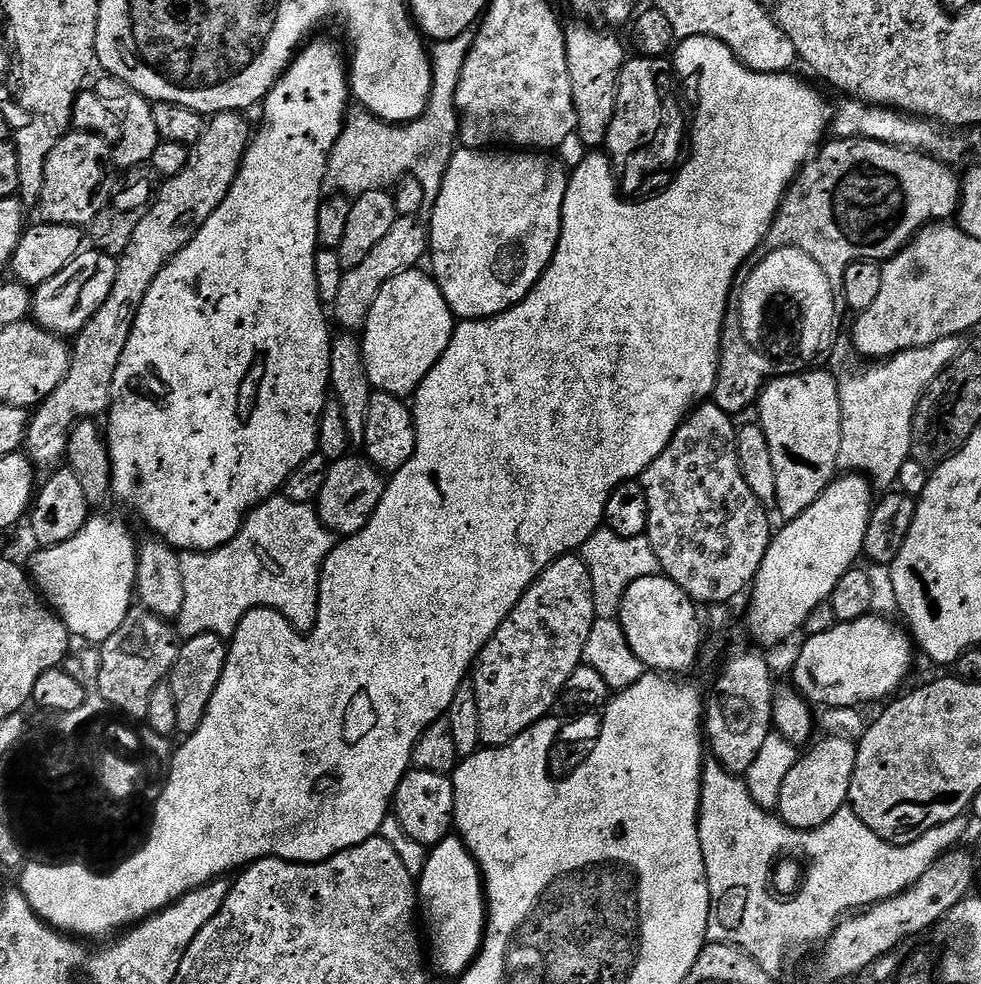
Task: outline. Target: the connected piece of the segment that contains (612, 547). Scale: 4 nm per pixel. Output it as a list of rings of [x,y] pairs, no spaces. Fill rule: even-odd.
[[[603,526],[584,543],[582,559],[590,570],[594,610],[601,620],[615,620],[619,617],[622,598],[628,587],[638,582],[638,578],[661,575],[658,554],[654,554],[654,546],[650,546],[647,535],[622,538]]]

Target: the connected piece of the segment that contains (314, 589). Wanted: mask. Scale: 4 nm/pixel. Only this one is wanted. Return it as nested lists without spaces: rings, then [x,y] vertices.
[[[283,494],[272,496],[269,500],[264,500],[249,512],[244,525],[238,530],[238,534],[230,542],[226,542],[221,548],[215,548],[213,552],[184,552],[181,555],[181,568],[183,575],[183,593],[185,598],[182,603],[182,610],[178,617],[178,632],[184,640],[194,638],[198,634],[214,634],[215,636],[223,636],[231,638],[236,632],[238,622],[252,608],[273,608],[275,612],[280,612],[297,628],[298,631],[305,634],[311,632],[312,627],[316,625],[318,618],[318,606],[320,605],[320,571],[324,569],[324,559],[331,553],[332,549],[338,543],[337,537],[328,531],[328,528],[320,521],[320,516],[316,513],[312,504],[299,504],[298,502],[290,502]]]

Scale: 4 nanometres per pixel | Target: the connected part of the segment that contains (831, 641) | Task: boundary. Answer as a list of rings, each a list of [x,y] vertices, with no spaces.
[[[869,614],[854,622],[837,622],[826,634],[807,637],[792,664],[791,683],[809,704],[821,704],[824,710],[859,709],[860,704],[872,704],[899,693],[912,668],[914,641],[899,623],[892,623],[896,622],[883,614]]]

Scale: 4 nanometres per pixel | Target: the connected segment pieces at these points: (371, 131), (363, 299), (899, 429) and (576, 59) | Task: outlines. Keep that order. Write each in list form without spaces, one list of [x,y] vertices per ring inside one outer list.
[[[467,31],[458,38],[437,41],[431,47],[431,94],[427,100],[426,110],[417,119],[402,125],[388,124],[359,106],[347,113],[342,134],[339,135],[332,153],[329,153],[327,174],[324,176],[324,190],[327,193],[355,198],[364,193],[391,189],[402,176],[414,175],[422,182],[422,214],[426,216],[432,214],[438,194],[441,193],[442,182],[446,170],[449,168],[450,158],[458,147],[460,117],[456,110],[456,95],[458,94],[458,82],[462,78],[462,66],[466,66],[466,54],[472,45],[472,37],[473,33]]]
[[[401,216],[396,219],[394,226],[390,226],[386,238],[358,262],[358,266],[347,269],[342,278],[342,287],[338,289],[338,298],[330,306],[331,315],[344,330],[363,329],[364,323],[368,320],[370,306],[374,306],[374,298],[378,298],[378,290],[403,272],[413,271],[420,259],[427,257],[430,252],[430,232],[427,227],[420,225],[421,221],[414,216]]]
[[[961,337],[942,338],[930,346],[908,348],[896,356],[869,362],[857,352],[851,339],[840,338],[833,343],[826,361],[836,385],[840,387],[840,409],[842,410],[842,442],[838,442],[837,469],[844,474],[859,474],[869,477],[877,489],[888,490],[897,483],[902,464],[912,455],[912,423],[916,408],[927,388],[936,381],[938,374],[946,370],[958,358],[962,347]]]
[[[584,22],[575,23],[565,29],[564,41],[576,114],[576,134],[588,145],[586,147],[598,148],[607,141],[610,122],[617,106],[620,72],[628,59],[628,53],[625,52],[619,38],[612,33],[615,31],[597,28]]]

